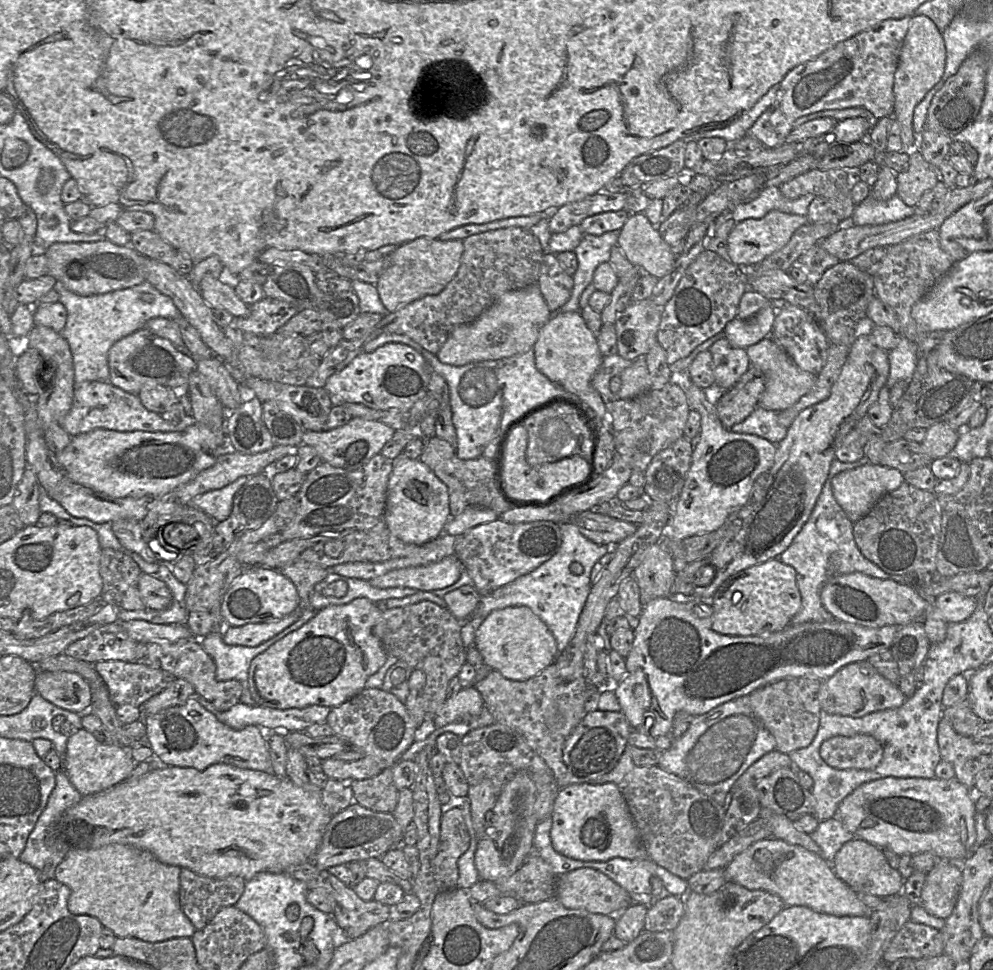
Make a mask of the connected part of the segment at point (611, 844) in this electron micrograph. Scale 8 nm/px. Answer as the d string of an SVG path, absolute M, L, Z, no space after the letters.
M576 783L559 790L552 811L552 826L550 831L554 850L566 857L581 861L608 861L614 857L623 859L648 859L643 847L634 819L627 803L614 783L591 785Z

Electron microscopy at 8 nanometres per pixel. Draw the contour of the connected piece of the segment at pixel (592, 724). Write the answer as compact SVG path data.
M588 711L565 740L563 762L578 777L590 779L601 777L616 766L625 752L630 731L630 724L621 711Z

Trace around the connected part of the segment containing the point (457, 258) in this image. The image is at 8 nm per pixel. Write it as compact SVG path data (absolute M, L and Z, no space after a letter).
M420 237L406 242L389 254L389 264L375 284L380 299L389 312L397 311L427 295L440 293L455 277L463 254L462 240L442 241Z

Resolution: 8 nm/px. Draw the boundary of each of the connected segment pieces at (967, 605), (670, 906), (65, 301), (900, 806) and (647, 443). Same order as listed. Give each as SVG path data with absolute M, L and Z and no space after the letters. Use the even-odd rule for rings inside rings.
M948 591L936 597L935 607L938 617L947 623L961 622L972 615L977 606L976 597Z
M664 894L647 907L644 931L673 931L684 914L684 904L680 897Z
M59 281L53 289L58 292L59 302L67 310L67 321L61 335L70 347L74 363L73 403L60 420L60 426L69 435L76 436L100 428L116 431L174 432L196 423L196 419L189 415L177 423L168 422L160 414L146 409L137 394L126 392L109 381L108 352L116 341L143 328L152 318L176 320L182 316L169 296L147 281L131 288L90 296L75 294ZM144 294L150 294L152 302L143 301Z
M886 777L864 783L842 800L836 814L855 838L866 840L881 849L891 849L898 856L927 852L941 860L966 859L976 849L975 816L974 790L967 788L956 778L945 780L936 777Z
M669 381L663 388L650 389L632 399L616 399L605 403L608 423L615 443L615 453L633 469L645 472L653 457L680 437L690 413L690 406L683 388Z

